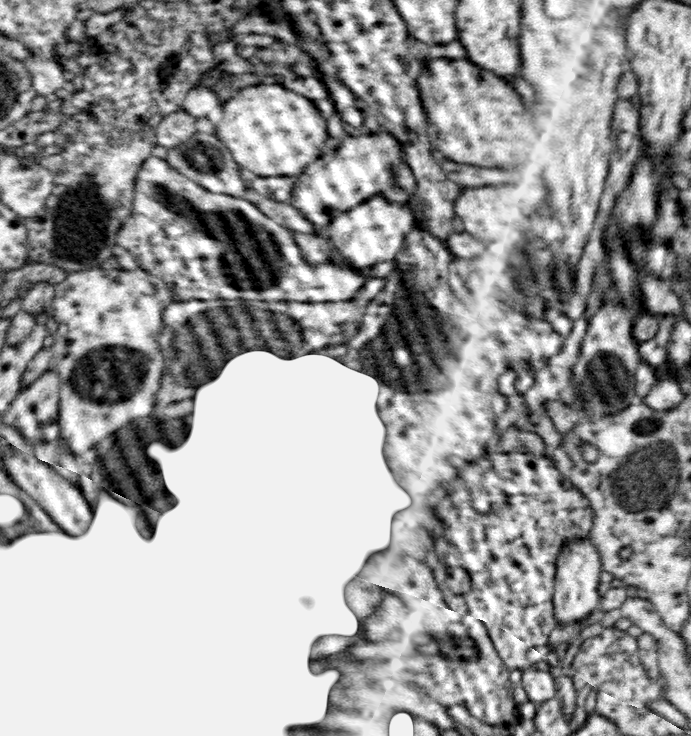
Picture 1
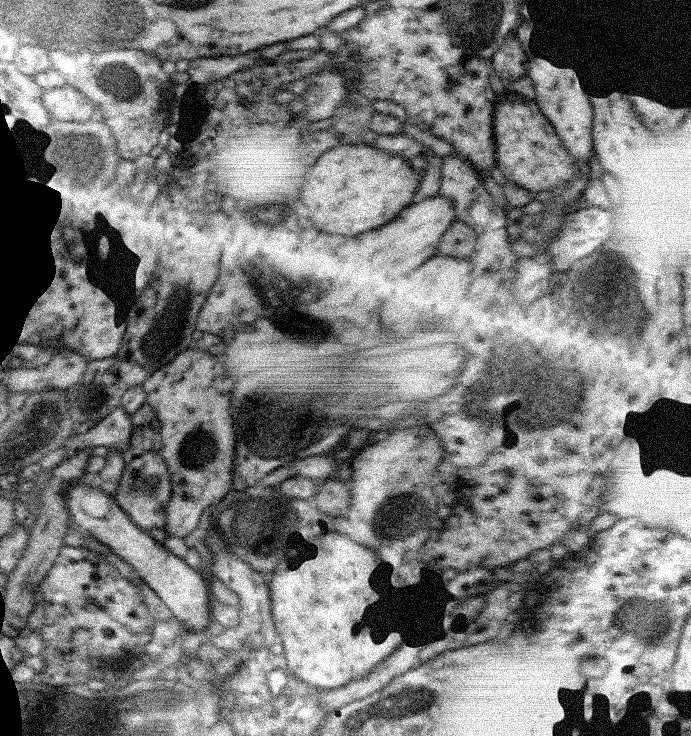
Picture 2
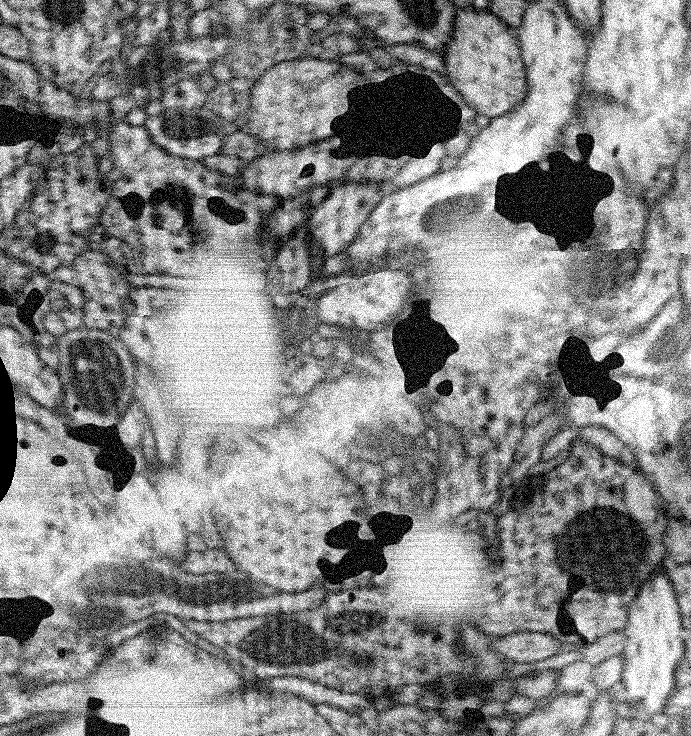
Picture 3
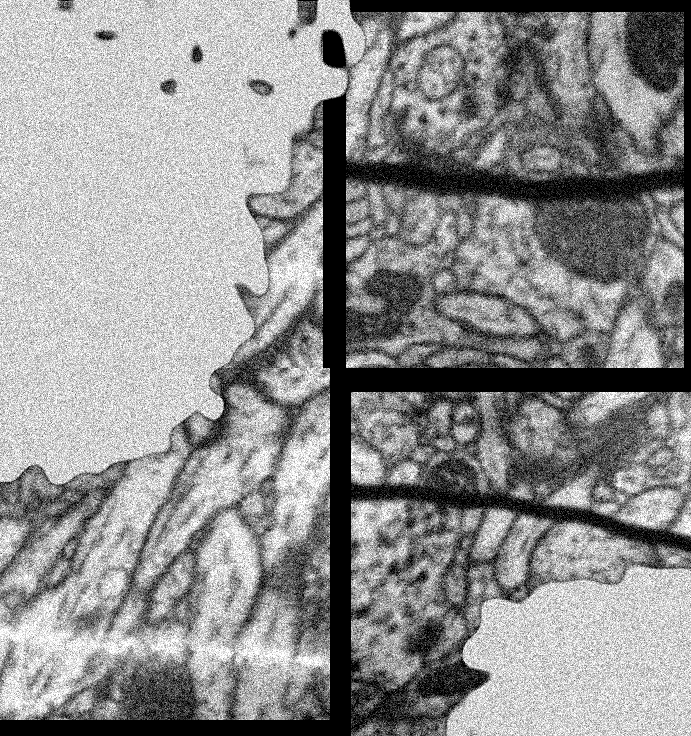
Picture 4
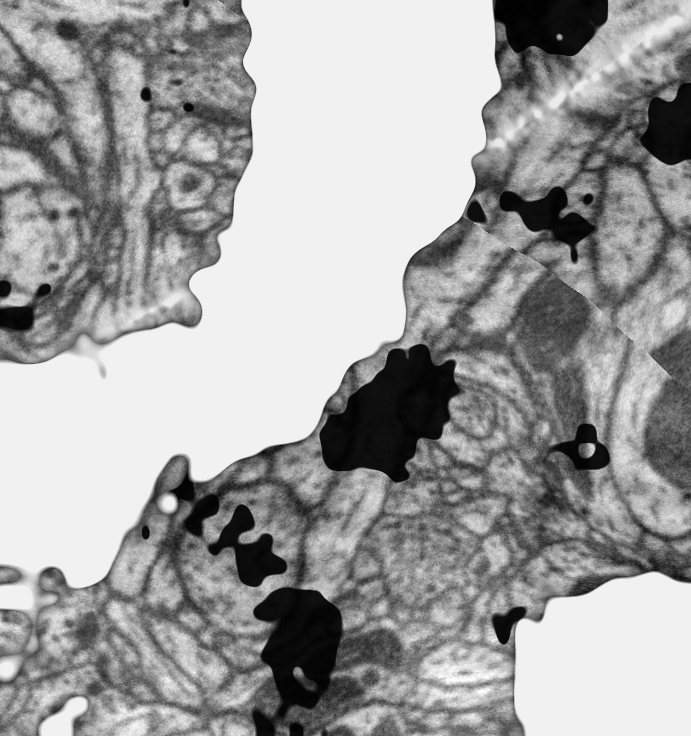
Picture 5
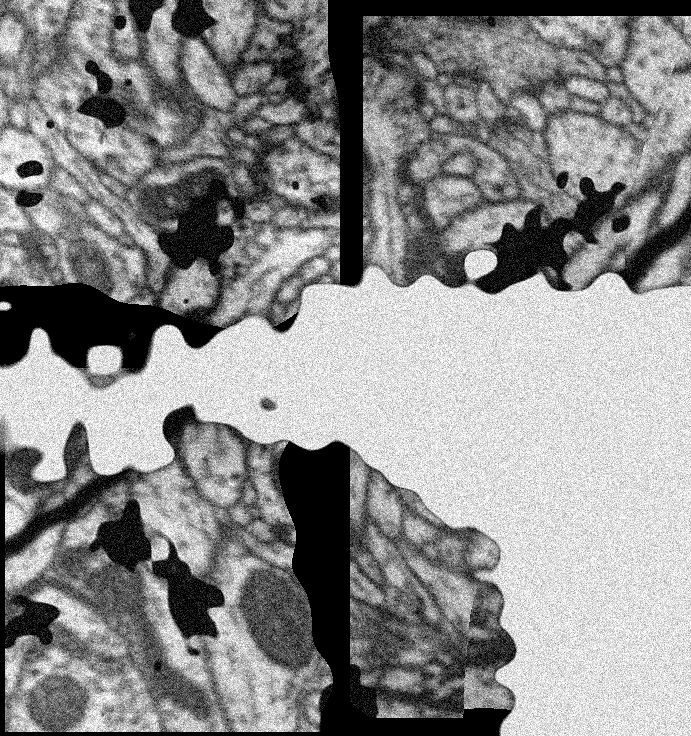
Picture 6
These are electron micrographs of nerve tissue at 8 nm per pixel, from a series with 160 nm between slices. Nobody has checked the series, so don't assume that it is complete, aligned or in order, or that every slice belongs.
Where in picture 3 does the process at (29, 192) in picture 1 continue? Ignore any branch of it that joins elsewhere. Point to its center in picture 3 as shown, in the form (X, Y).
(14, 190)

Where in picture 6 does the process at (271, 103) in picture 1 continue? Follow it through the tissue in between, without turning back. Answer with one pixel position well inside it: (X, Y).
(589, 158)

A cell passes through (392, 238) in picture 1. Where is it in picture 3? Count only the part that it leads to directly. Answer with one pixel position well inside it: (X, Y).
(340, 217)

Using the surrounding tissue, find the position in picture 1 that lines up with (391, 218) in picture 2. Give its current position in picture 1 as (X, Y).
(312, 172)

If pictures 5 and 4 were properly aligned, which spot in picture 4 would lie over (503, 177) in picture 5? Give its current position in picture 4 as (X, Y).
(130, 556)

